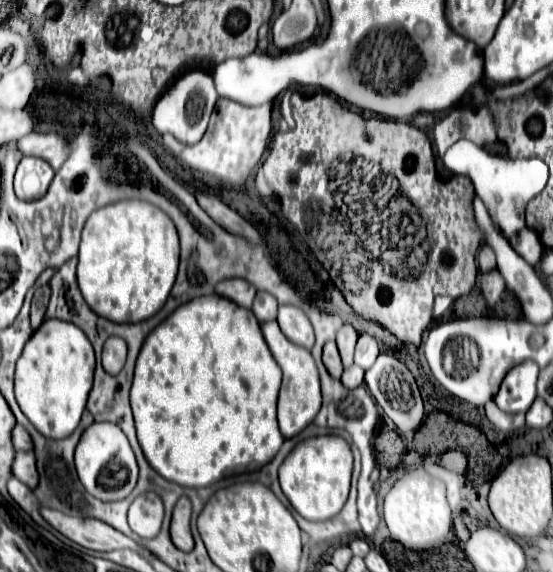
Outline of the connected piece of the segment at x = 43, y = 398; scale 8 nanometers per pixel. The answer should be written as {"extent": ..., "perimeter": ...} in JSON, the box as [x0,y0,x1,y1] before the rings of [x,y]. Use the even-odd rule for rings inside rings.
{"extent":[16,319,94,439],"perimeter":[[[46,319],[30,337],[16,363],[16,401],[30,423],[48,439],[68,437],[80,423],[94,377],[94,349],[74,323]]]}

